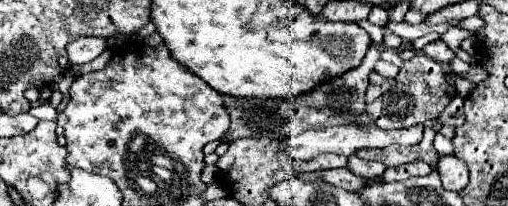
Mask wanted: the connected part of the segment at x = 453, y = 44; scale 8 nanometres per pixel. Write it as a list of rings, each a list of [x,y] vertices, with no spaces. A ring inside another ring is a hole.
[[[452,26],[452,28],[442,36],[442,40],[446,42],[446,46],[448,46],[448,48],[452,48],[454,52],[460,48],[460,42],[462,42],[464,38],[476,38],[476,34],[474,34],[474,32],[470,32],[470,30],[462,30],[462,28]]]

